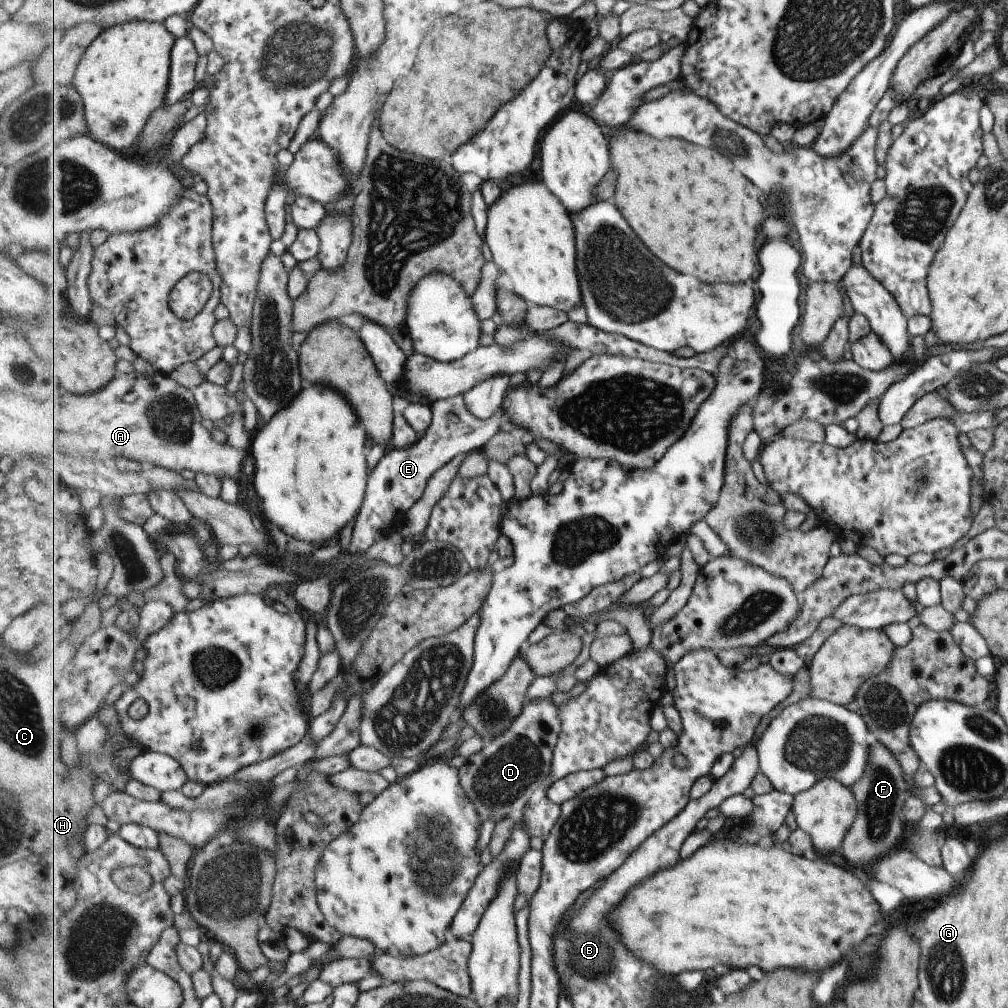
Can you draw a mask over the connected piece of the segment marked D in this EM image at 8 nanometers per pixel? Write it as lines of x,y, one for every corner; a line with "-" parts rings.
550,697
529,700
511,728
489,741
481,752
469,758
459,752
454,754
449,763
459,770
462,787
478,807
481,822
492,818
497,824
502,818
516,815
547,796
546,787
551,778
555,747
561,733
560,706

